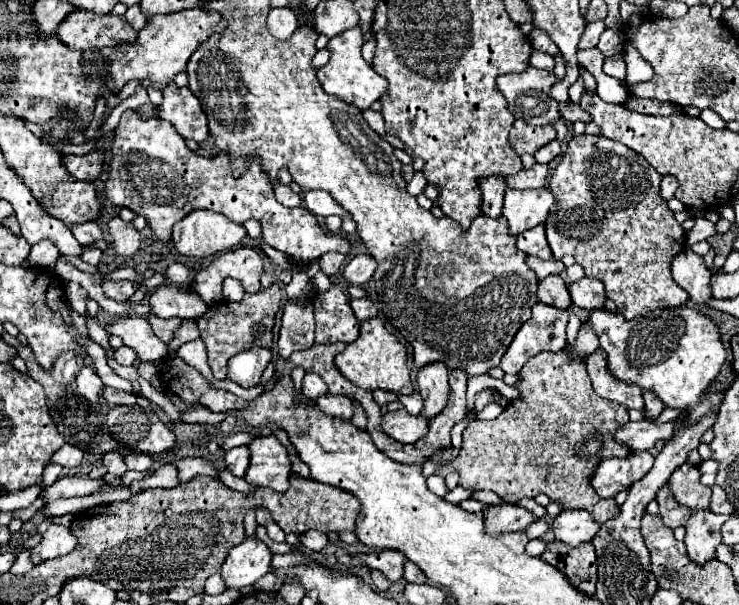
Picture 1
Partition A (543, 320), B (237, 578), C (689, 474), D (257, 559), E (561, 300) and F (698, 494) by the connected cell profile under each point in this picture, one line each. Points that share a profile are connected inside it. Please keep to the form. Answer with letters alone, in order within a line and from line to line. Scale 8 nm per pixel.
A
B D
C F
E

